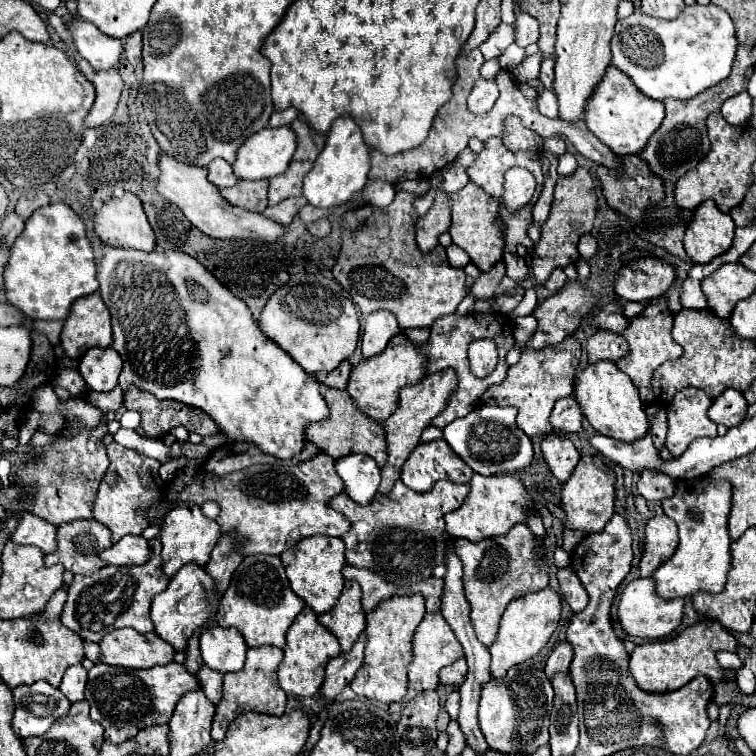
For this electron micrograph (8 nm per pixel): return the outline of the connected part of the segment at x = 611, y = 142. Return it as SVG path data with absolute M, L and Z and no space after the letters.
M610 66L604 80L596 86L594 94L588 100L584 120L590 132L600 138L614 154L630 156L640 154L642 148L648 144L650 136L660 128L664 120L664 104L640 94L632 80L626 80L626 76L618 72L618 68Z

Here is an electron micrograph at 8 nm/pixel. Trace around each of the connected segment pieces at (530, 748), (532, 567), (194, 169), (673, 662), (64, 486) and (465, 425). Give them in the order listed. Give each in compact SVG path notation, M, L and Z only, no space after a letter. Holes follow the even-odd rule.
M532 664L512 666L506 676L498 682L488 682L482 688L478 720L480 730L492 750L498 752L524 752L532 754L542 744L550 740L550 712L552 712L554 690L550 680L544 676L544 670L538 670Z
M516 524L508 534L488 538L482 542L454 540L454 552L462 560L464 568L464 592L470 604L470 620L478 640L484 646L490 646L498 632L498 622L508 602L530 592L538 592L548 586L548 566L544 554L536 558L536 542L526 524Z
M162 154L160 158L160 180L158 180L158 192L176 204L184 216L206 236L218 238L218 240L262 240L262 238L282 238L286 234L286 226L266 220L262 214L254 214L250 210L226 204L222 200L218 186L210 184L206 180L206 168L200 166L188 166L178 160L174 160L168 154Z
M718 622L694 624L688 626L676 638L668 638L660 642L656 640L636 646L634 652L630 654L630 674L636 680L638 688L642 688L644 692L658 692L658 694L678 690L698 674L704 674L712 680L712 684L718 684L722 678L722 668L716 662L716 650L736 652L734 636L728 634Z
M112 388L110 392L90 392L84 396L88 404L102 410L102 424L98 428L80 428L74 420L68 420L62 428L60 440L50 442L38 452L24 456L22 464L16 468L14 486L18 490L18 502L24 504L34 516L60 526L62 522L92 518L92 504L96 498L98 484L110 464L104 448L104 436L108 434L108 412L116 412L122 406L124 392L122 388ZM70 434L70 438L66 436Z
M478 406L468 416L450 422L444 428L444 440L474 472L482 476L528 468L534 456L530 438L516 426L516 408L510 406Z

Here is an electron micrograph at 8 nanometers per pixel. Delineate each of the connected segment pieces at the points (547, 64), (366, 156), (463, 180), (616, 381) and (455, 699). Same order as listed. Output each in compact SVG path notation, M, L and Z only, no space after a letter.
M550 56L550 58L546 58L544 62L542 62L542 66L540 66L540 82L550 90L552 88L552 80L554 80L554 58Z
M352 116L334 120L324 150L318 154L312 170L304 178L304 198L318 208L332 208L350 200L368 182L370 172L370 146L362 140L362 130L354 124Z
M453 162L441 170L444 181L441 189L448 193L455 193L462 189L468 182L469 178L466 169L462 165Z
M600 360L598 364L588 362L586 368L576 376L574 398L598 434L604 434L622 442L632 442L642 438L648 430L648 418L640 402L638 388L622 370L618 370L618 366L612 360Z
M454 690L450 696L448 696L448 700L446 700L446 710L448 710L448 714L450 714L450 718L458 718L458 712L460 712L460 694Z

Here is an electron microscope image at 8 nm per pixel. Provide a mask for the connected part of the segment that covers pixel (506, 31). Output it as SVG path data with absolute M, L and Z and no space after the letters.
M500 24L500 26L490 34L490 38L480 46L480 52L484 54L486 60L498 58L512 42L514 42L514 26Z

